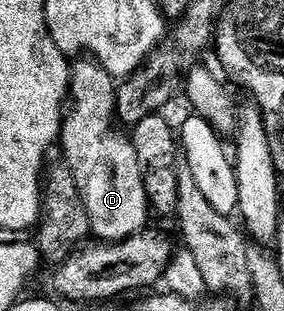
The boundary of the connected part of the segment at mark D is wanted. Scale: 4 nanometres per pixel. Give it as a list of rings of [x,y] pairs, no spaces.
[[[78,61],[72,66],[60,150],[62,146],[62,154],[66,157],[63,158],[64,165],[72,172],[78,195],[88,212],[91,235],[104,242],[123,242],[125,238],[147,229],[151,195],[144,184],[133,141],[127,135],[125,138],[121,134],[123,131],[116,125],[116,79],[96,61]]]

